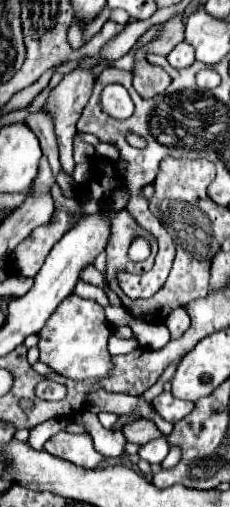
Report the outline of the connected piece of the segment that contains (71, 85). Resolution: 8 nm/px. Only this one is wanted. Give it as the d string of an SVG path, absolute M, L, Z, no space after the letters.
M72 70L68 76L62 78L62 82L50 90L46 104L42 106L42 112L50 116L54 122L54 134L58 138L60 146L60 164L64 172L74 170L74 158L72 158L72 142L76 134L76 122L82 112L82 108L88 102L88 96L94 88L94 78L90 70Z

